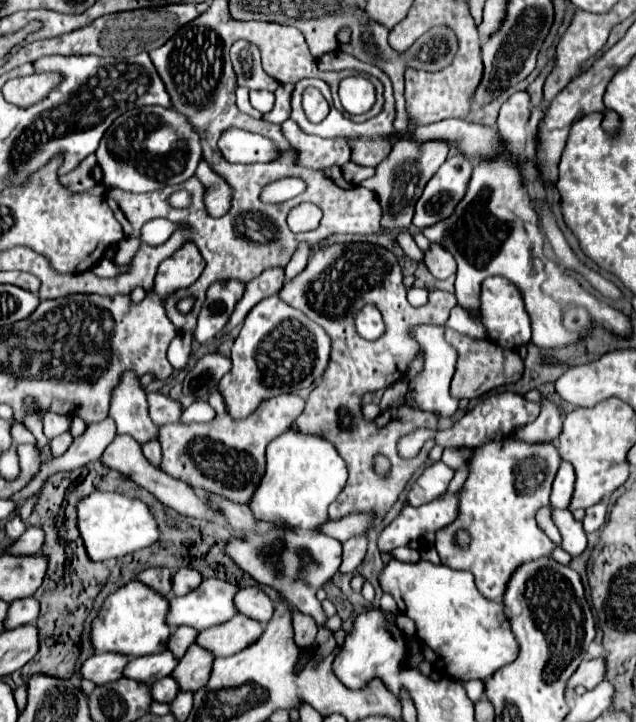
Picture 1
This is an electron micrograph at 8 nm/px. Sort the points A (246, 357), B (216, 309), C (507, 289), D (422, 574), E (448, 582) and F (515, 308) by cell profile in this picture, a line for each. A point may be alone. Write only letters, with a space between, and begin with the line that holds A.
A
B
C F
D E

